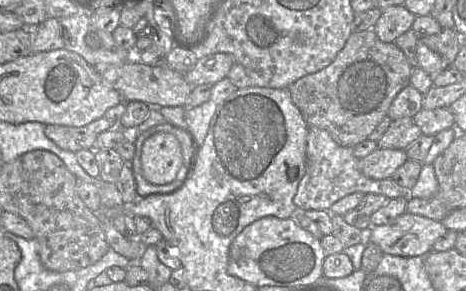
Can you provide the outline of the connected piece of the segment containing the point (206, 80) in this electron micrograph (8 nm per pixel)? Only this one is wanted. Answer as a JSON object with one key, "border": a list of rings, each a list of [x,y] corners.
{"border":[[[229,53],[207,55],[198,59],[195,66],[185,74],[185,78],[192,87],[203,84],[214,85],[227,77],[235,63],[233,55]]]}

